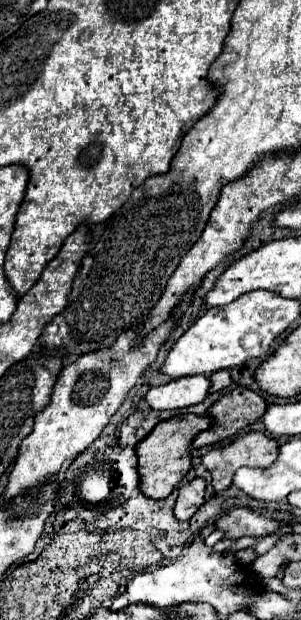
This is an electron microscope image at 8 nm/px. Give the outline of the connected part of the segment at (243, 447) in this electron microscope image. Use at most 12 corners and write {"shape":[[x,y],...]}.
{"shape":[[246,432],[224,448],[212,448],[202,464],[214,490],[232,484],[238,468],[274,464],[278,442]]}

